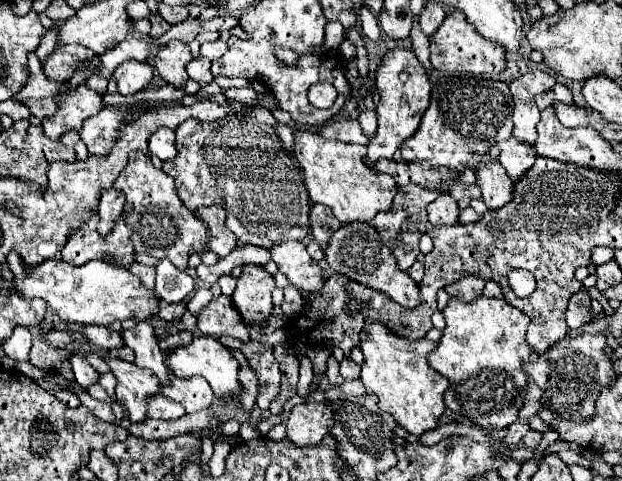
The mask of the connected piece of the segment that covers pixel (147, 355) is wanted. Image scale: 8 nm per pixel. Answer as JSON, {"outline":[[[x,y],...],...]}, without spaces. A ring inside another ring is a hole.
{"outline":[[[137,322],[135,328],[123,332],[125,344],[135,352],[135,364],[139,368],[149,368],[159,378],[161,384],[167,384],[167,366],[163,364],[163,352],[159,340],[149,322]]]}

